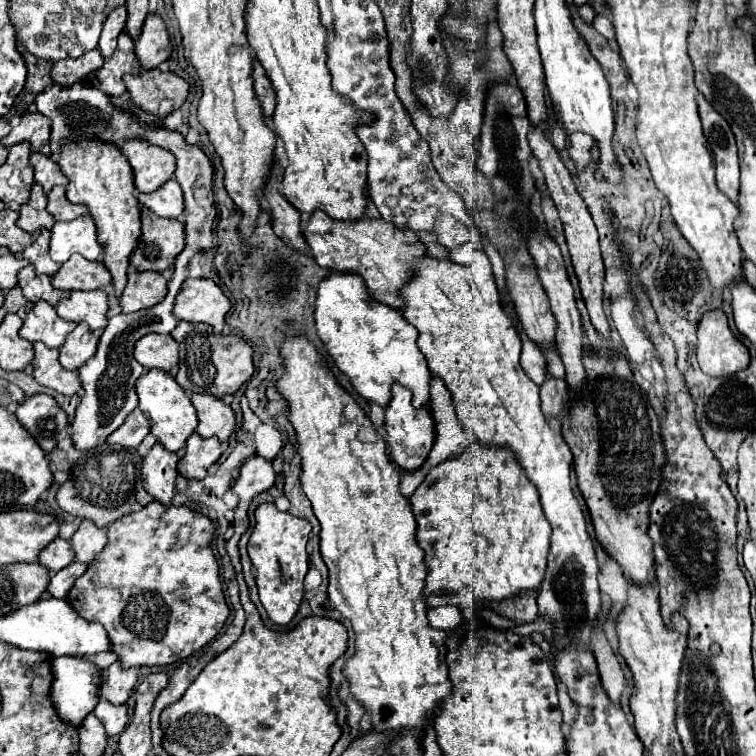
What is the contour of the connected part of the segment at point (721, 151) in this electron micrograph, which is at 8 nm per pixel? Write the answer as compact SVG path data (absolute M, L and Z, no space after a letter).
M702 93L696 95L696 101L698 101L698 113L702 119L704 135L712 147L714 161L716 161L718 189L724 195L728 195L730 201L738 203L740 167L738 167L738 147L736 147L734 133L728 121L704 99Z

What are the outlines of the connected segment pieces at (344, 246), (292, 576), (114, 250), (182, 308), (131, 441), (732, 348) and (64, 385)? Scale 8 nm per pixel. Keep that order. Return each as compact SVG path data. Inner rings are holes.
M316 209L308 215L302 229L306 243L314 255L314 261L332 271L352 271L360 273L366 281L366 287L372 297L380 303L402 307L402 299L398 297L398 289L402 281L410 277L410 265L414 265L414 257L422 257L426 247L418 241L416 233L410 229L398 229L396 225L380 219L356 219L356 221L334 221L324 211ZM350 261L350 263L338 263Z
M274 503L258 505L254 511L254 517L256 517L256 527L250 535L248 555L254 565L260 601L274 623L286 625L296 615L298 605L302 601L302 593L304 593L302 581L308 571L306 543L308 543L308 535L312 527L306 519L278 511Z
M82 141L82 145L78 143L62 145L62 157L58 165L62 173L68 177L66 185L68 201L86 205L96 223L98 241L102 243L104 249L102 263L112 275L114 295L120 297L126 285L130 255L138 247L140 239L140 205L136 199L132 167L116 149L116 145L106 145L102 141Z
M192 279L182 283L174 301L174 317L188 323L206 323L214 333L222 333L224 317L232 303L212 279Z
M132 411L130 417L126 417L124 425L120 425L106 443L110 445L122 445L122 447L138 447L146 435L150 433L150 423L140 411Z
M722 309L704 313L698 323L696 353L700 369L710 377L728 377L750 365L750 353L730 331Z
M34 343L34 361L32 375L40 385L46 385L66 397L76 395L80 389L80 381L76 371L66 371L58 363L58 349L50 349L42 343Z

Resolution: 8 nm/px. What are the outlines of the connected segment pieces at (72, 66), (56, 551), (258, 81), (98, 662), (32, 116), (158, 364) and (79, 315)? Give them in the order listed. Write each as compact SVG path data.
M92 49L78 59L62 59L52 67L52 81L56 85L70 87L76 81L84 79L86 75L90 75L94 69L100 69L102 63L104 63L104 57L100 55L98 49Z
M56 537L50 545L46 545L40 551L40 557L38 557L38 563L44 565L50 573L56 573L56 571L64 569L72 561L74 561L74 551L70 549L70 543L64 541L64 539L60 539L60 537Z
M254 59L252 61L252 79L254 79L254 89L256 89L256 95L258 95L258 101L260 101L260 105L262 105L262 111L264 111L264 115L268 115L268 117L272 117L272 113L274 113L274 107L276 107L276 95L274 95L274 89L272 89L272 85L270 85L270 81L268 81L268 77L266 77L266 73L264 73L264 69L262 69L262 65Z
M112 650L101 652L93 656L88 656L88 657L84 656L82 658L85 660L90 660L100 669L105 669L108 666L110 666L112 663L119 660L118 655L116 655L116 653L114 653Z
M24 111L20 123L2 139L4 147L12 147L20 141L28 141L32 151L44 153L50 157L50 119L46 119L38 111Z
M150 333L136 341L134 359L146 369L170 371L178 363L178 345L172 335Z
M102 289L96 291L72 291L68 299L62 299L56 305L56 311L62 319L74 323L88 323L88 327L102 329L106 325L108 311L108 295Z

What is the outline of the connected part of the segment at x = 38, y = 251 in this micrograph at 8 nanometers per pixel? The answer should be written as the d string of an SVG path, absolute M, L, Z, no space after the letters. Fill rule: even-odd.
M42 229L40 235L34 239L34 243L32 243L30 247L26 247L22 253L18 253L18 257L28 259L28 261L34 265L36 273L54 275L60 265L50 259L50 255L48 255L48 245L50 245L50 231L48 231L48 229Z

